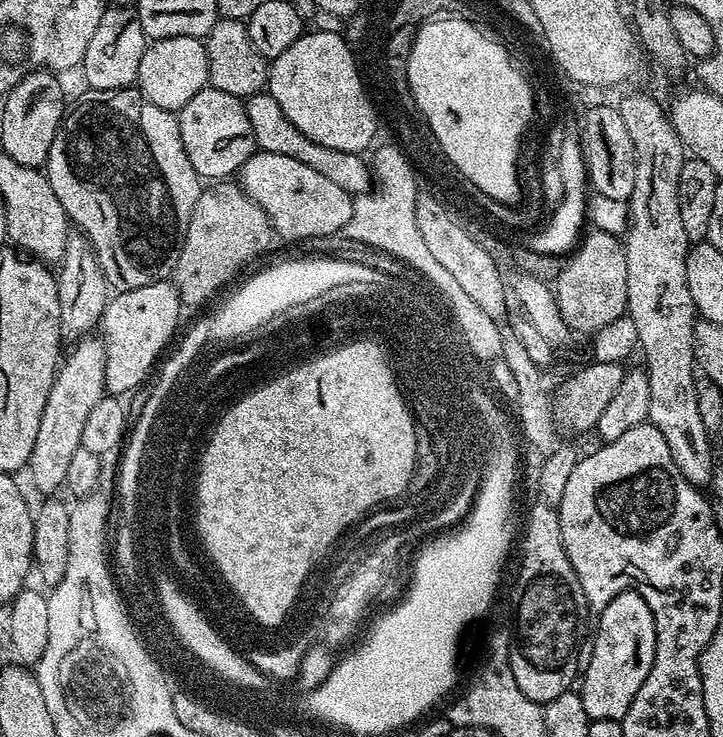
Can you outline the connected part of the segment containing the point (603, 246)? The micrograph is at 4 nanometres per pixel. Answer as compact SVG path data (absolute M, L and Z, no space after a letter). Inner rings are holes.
M589 231L566 261L568 262L556 276L554 293L569 329L586 330L588 334L595 334L600 328L625 315L628 306L626 254L623 243L617 237L605 232Z

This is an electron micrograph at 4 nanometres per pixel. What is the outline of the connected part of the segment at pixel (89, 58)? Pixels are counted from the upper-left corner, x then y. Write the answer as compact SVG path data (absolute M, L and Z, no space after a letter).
M105 7L102 18L98 22L98 30L94 30L94 38L90 38L90 46L86 46L86 54L82 61L85 82L96 92L109 92L115 88L135 85L138 62L142 62L145 47L146 37L142 30L142 22L136 17L135 7Z

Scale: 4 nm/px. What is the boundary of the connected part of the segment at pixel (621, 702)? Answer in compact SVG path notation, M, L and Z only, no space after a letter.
M639 591L619 592L598 614L596 637L592 640L592 657L584 672L584 685L578 688L582 706L589 720L619 720L628 715L634 694L642 690L650 666L654 666L656 627Z

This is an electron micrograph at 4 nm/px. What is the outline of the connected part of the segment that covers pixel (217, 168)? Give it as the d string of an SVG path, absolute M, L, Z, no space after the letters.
M211 86L203 88L180 109L178 119L186 158L190 158L190 166L194 166L205 181L220 182L235 177L252 153L257 151L245 101L239 96L225 94L223 90Z

